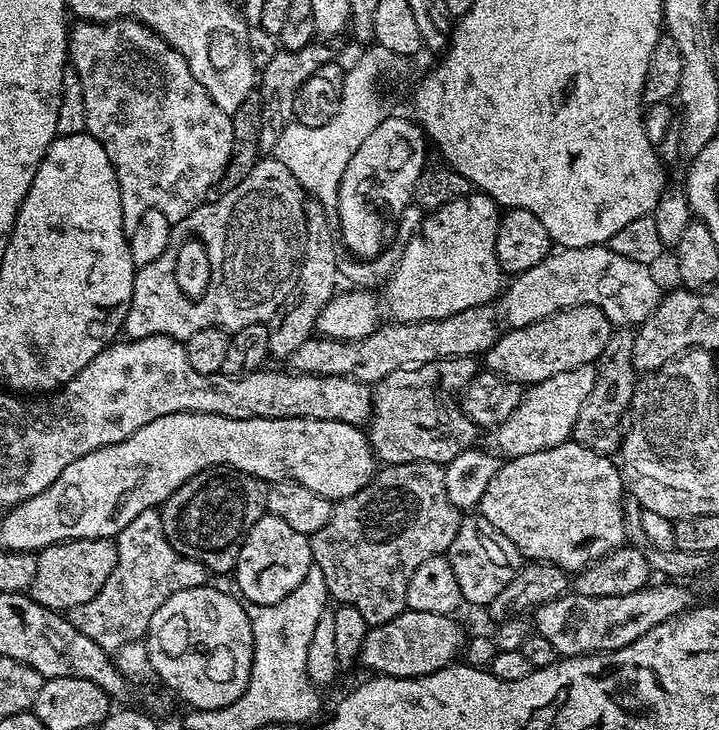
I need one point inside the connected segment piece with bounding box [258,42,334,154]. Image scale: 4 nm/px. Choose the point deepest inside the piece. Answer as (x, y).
(279, 80)

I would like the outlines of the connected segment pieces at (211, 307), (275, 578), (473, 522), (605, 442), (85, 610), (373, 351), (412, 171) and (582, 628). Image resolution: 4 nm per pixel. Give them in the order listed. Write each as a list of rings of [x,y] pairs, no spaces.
[[[273,156],[260,158],[252,165],[244,178],[234,184],[228,193],[222,194],[218,202],[203,203],[185,218],[171,225],[169,244],[198,244],[210,262],[210,290],[204,296],[202,304],[184,304],[180,296],[172,272],[172,256],[161,256],[144,267],[137,267],[134,278],[132,301],[124,319],[123,335],[130,340],[147,336],[169,336],[181,342],[188,340],[190,334],[198,334],[198,330],[207,328],[223,328],[229,333],[236,332],[246,326],[262,324],[262,310],[244,308],[244,304],[262,302],[270,298],[278,298],[286,302],[286,298],[297,282],[297,270],[294,262],[300,262],[304,249],[306,193],[297,182],[292,171]]]
[[[265,514],[258,522],[254,522],[254,526],[245,536],[244,543],[240,546],[240,557],[236,559],[234,575],[236,575],[236,584],[240,587],[239,595],[248,604],[277,604],[282,602],[282,598],[286,598],[286,594],[290,594],[298,587],[302,578],[306,578],[306,574],[313,567],[311,539],[294,530],[294,526],[286,526],[282,518]]]
[[[468,514],[461,519],[458,534],[454,534],[454,542],[450,542],[447,553],[450,566],[454,570],[454,578],[458,578],[458,590],[465,601],[486,606],[498,594],[502,594],[512,579],[518,575],[522,567],[520,551],[490,522],[479,514]]]
[[[616,330],[613,331],[610,342],[606,342],[606,350],[602,350],[599,360],[595,361],[594,390],[590,390],[590,398],[586,398],[571,435],[575,443],[606,457],[611,457],[612,452],[621,451],[622,425],[629,415],[632,396],[636,392],[638,373],[636,367],[632,365],[632,338],[631,331]]]
[[[155,508],[142,510],[115,537],[116,565],[114,574],[106,578],[106,586],[90,602],[71,609],[70,619],[86,638],[98,642],[110,654],[115,654],[122,646],[135,640],[144,640],[148,627],[162,602],[182,590],[203,588],[209,583],[210,573],[198,562],[179,556],[170,546],[164,533],[162,518]]]
[[[481,306],[459,312],[445,320],[423,320],[417,324],[388,322],[377,328],[374,334],[370,334],[364,340],[313,338],[307,340],[298,350],[294,350],[294,354],[290,358],[290,364],[297,373],[306,376],[348,376],[358,383],[375,386],[380,383],[382,378],[386,378],[386,374],[396,374],[398,370],[410,370],[435,360],[454,360],[458,356],[476,354],[476,351],[479,353],[482,347],[494,343],[498,335],[496,320],[492,317],[492,310],[491,307]]]
[[[385,115],[384,121],[354,150],[354,158],[346,166],[342,174],[342,182],[338,190],[338,202],[334,209],[334,216],[340,219],[340,228],[338,224],[338,236],[349,248],[351,255],[356,258],[376,258],[379,252],[388,244],[388,239],[396,232],[396,223],[400,220],[400,215],[408,208],[408,203],[413,203],[413,196],[416,190],[416,184],[426,169],[424,163],[424,144],[426,137],[424,129],[416,123],[415,119],[404,116]]]
[[[680,582],[653,583],[647,588],[639,588],[634,594],[590,598],[565,594],[535,609],[535,631],[554,646],[557,657],[582,656],[593,652],[616,652],[630,646],[642,638],[654,626],[679,616],[693,607],[692,596]]]

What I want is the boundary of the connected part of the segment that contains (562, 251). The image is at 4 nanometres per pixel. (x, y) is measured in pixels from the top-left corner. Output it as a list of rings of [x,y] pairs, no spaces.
[[[603,244],[560,248],[538,266],[515,273],[509,284],[507,281],[498,305],[504,311],[508,328],[521,328],[566,308],[587,304],[602,310],[613,326],[639,326],[652,317],[662,299],[660,284],[652,277],[652,271],[649,265],[624,258]]]

